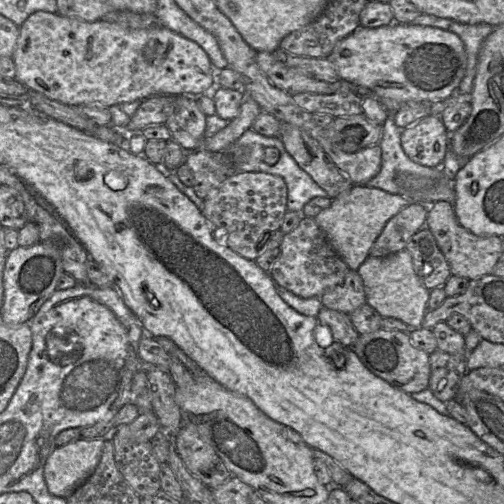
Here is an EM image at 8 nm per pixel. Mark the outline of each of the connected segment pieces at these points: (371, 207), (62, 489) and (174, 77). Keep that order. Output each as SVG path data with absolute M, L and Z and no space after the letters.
M353 185L348 191L332 199L331 205L313 219L349 269L357 271L369 256L371 247L387 221L410 202L400 194L391 194L366 185Z
M80 439L57 447L44 465L44 479L48 491L67 499L95 471L104 440Z
M37 11L19 27L12 58L17 81L30 90L69 106L111 107L125 102L142 101L155 95L199 97L210 93L217 84L217 72L204 49L160 24L146 29L131 29L112 21L86 22L58 13Z

